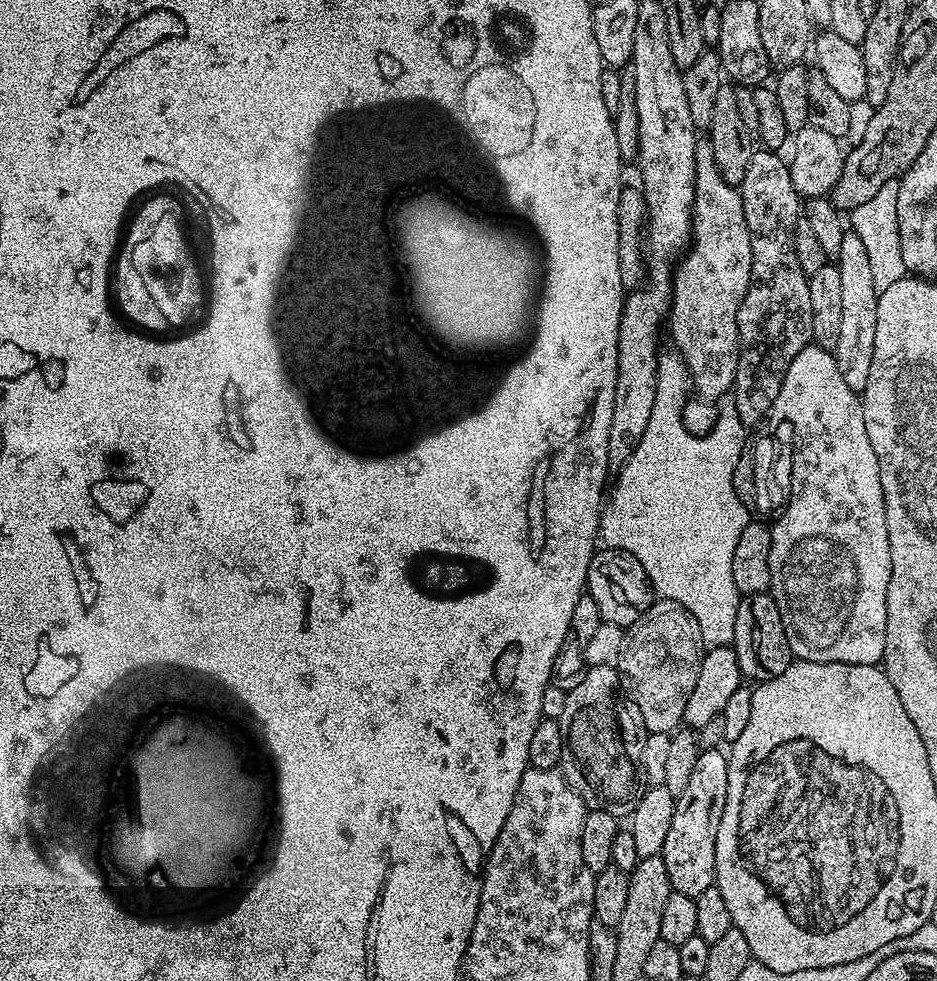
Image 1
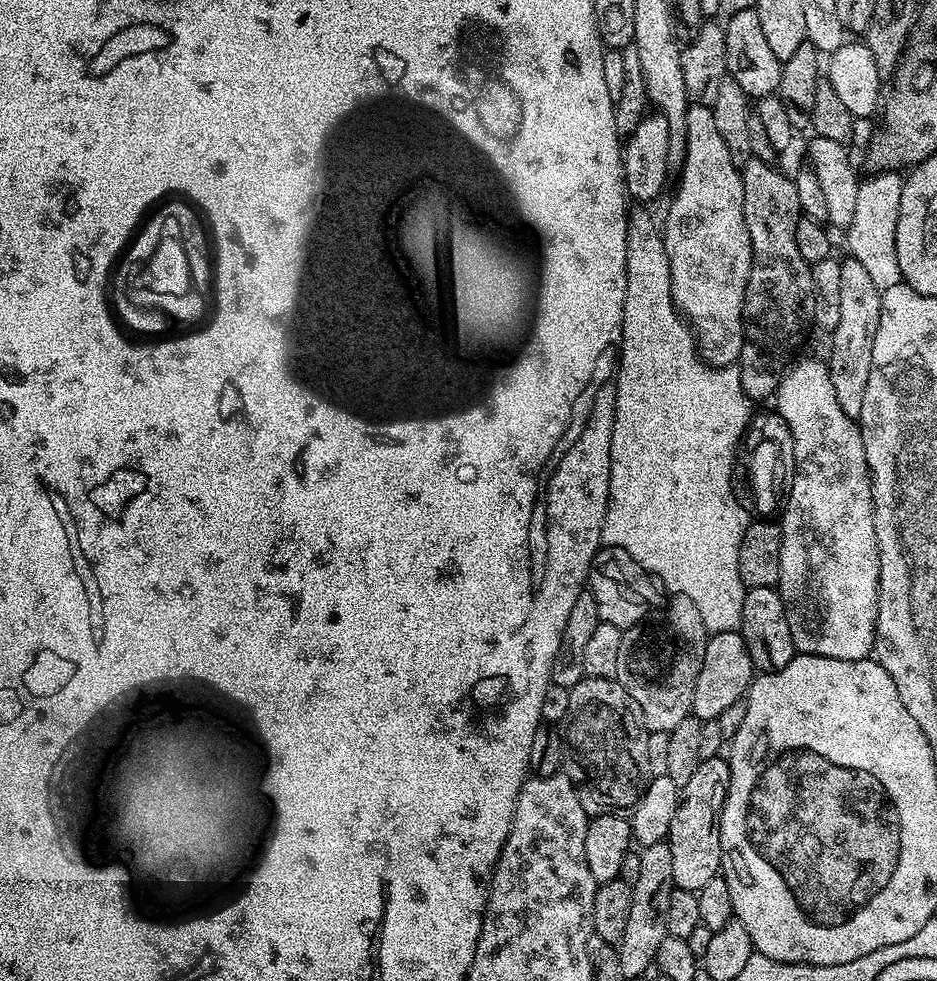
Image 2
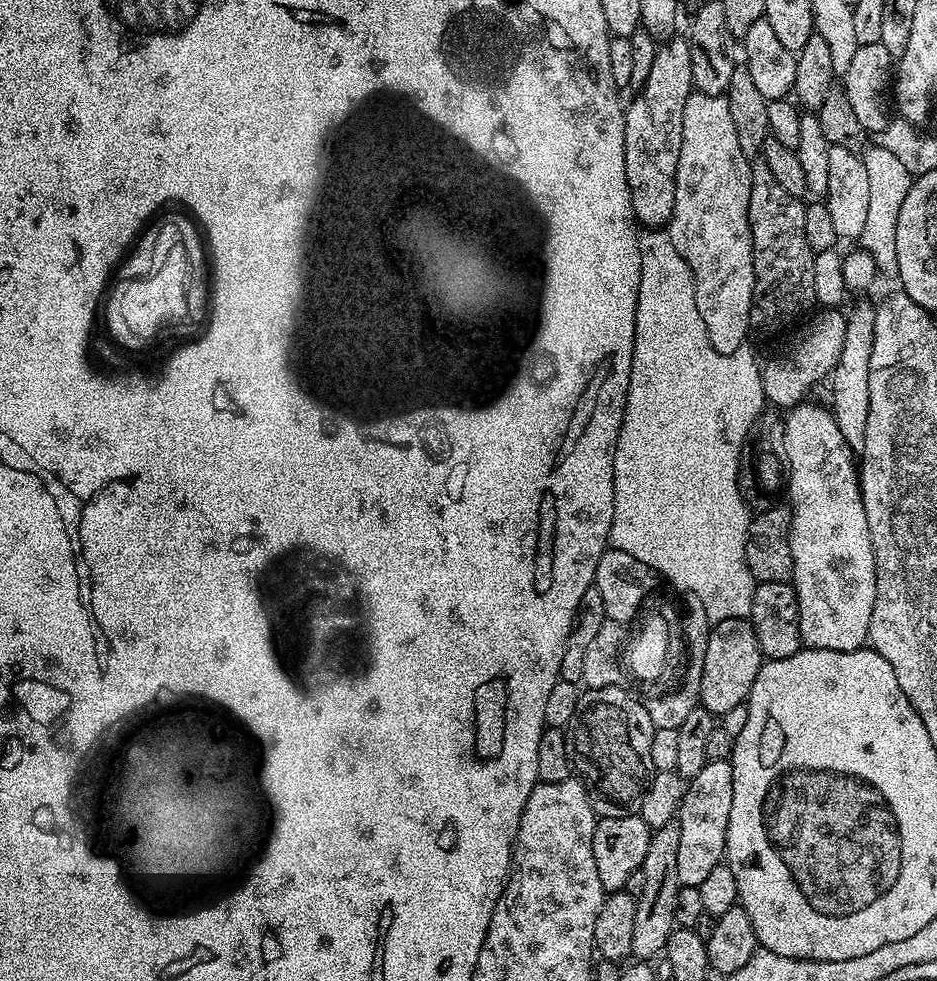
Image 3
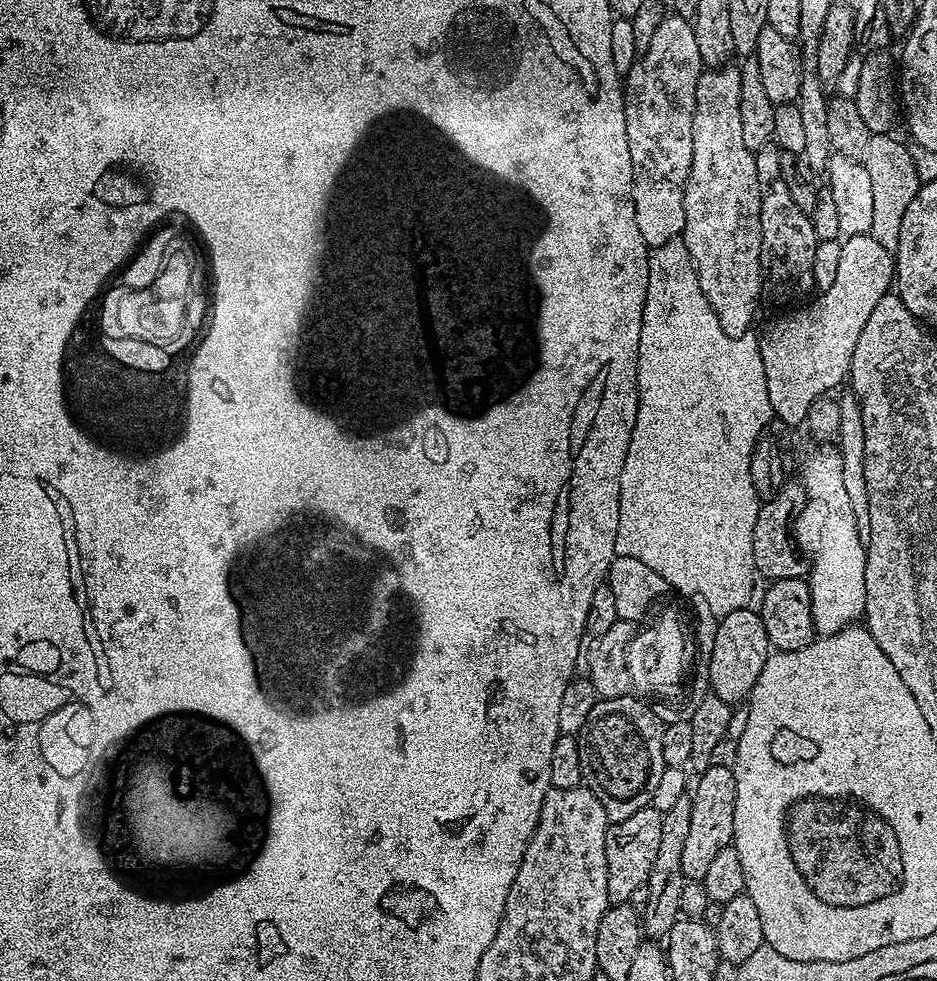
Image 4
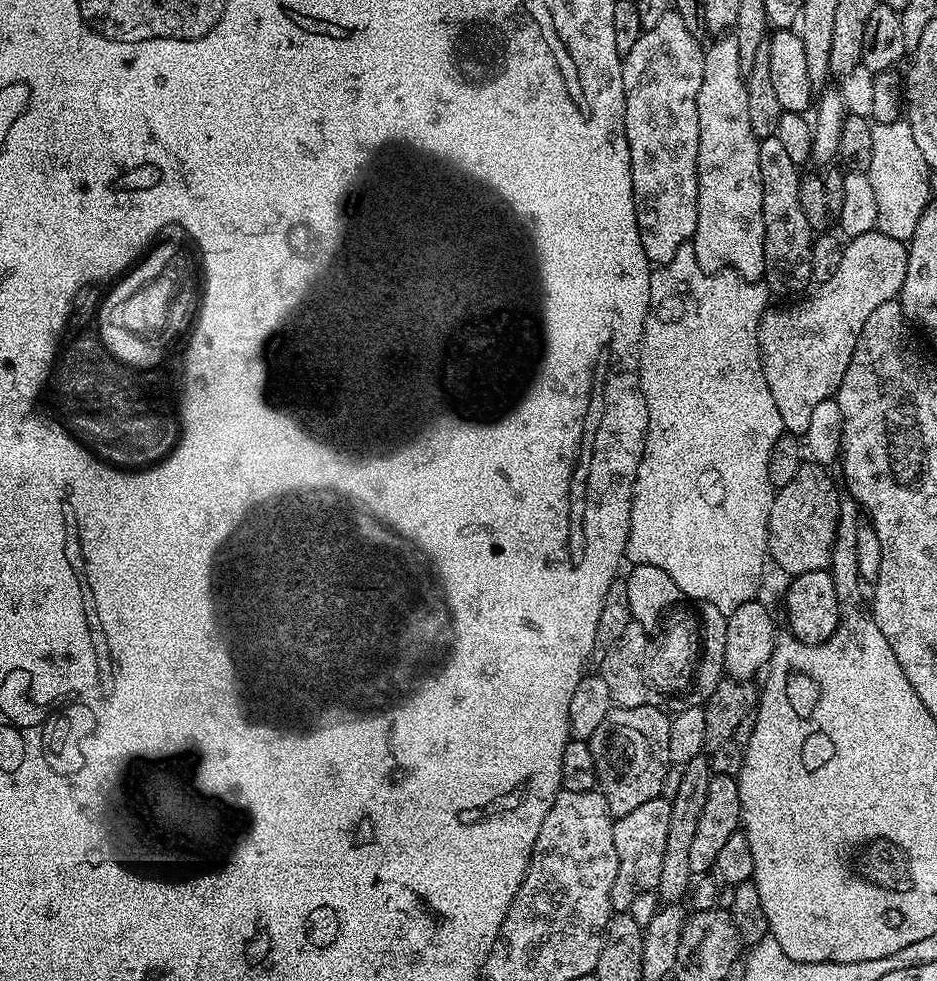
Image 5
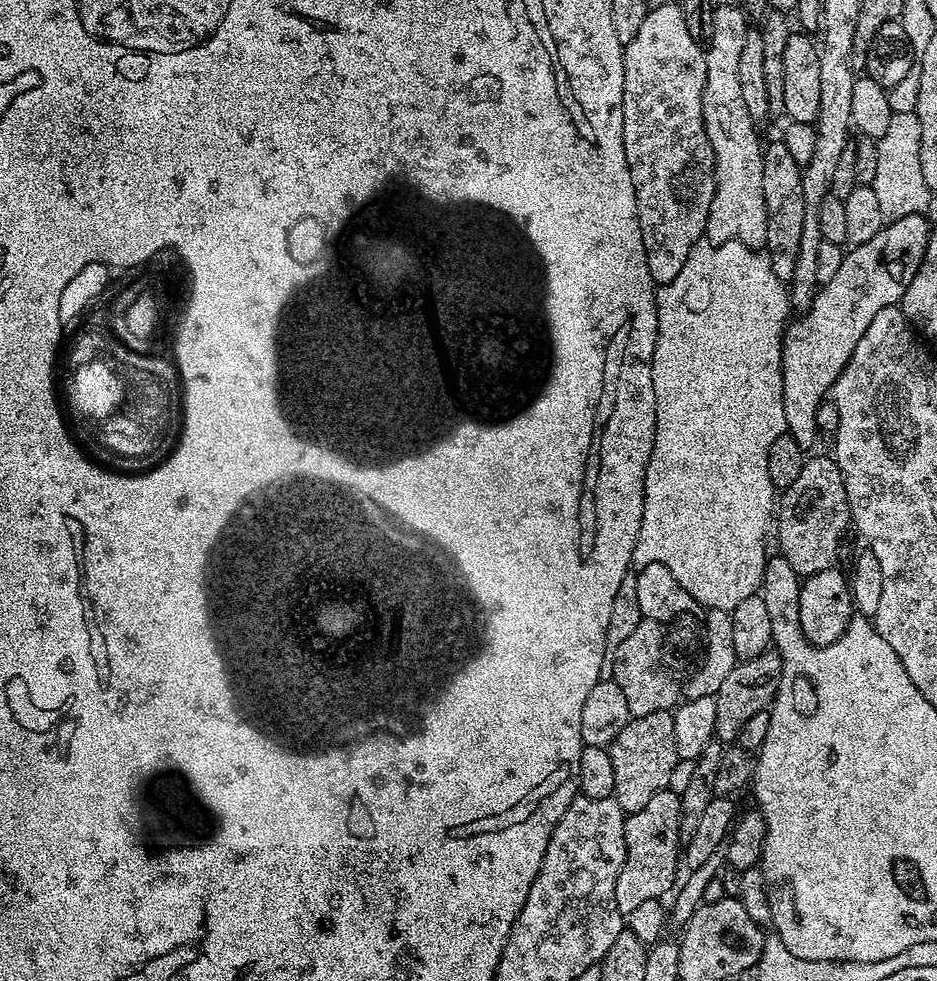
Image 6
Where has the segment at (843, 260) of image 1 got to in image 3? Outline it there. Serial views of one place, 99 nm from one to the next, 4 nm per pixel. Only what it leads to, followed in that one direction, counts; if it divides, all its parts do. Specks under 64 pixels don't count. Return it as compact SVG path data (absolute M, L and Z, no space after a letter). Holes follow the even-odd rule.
M870 303L856 304L852 313L847 313L844 321L846 338L842 342L842 354L838 354L838 362L830 377L832 384L832 404L830 411L834 422L838 422L838 430L842 430L842 438L846 438L846 446L850 446L853 455L863 455L866 446L866 422L870 419L870 350L874 350L874 318L875 307Z

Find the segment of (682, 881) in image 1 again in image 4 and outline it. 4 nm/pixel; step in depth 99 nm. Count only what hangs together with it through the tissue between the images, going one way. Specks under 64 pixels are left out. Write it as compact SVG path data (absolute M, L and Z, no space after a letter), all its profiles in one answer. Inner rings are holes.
M712 766L699 773L698 779L700 781L697 784L695 781L690 792L694 811L690 814L686 846L682 849L682 874L688 882L702 882L706 878L706 869L717 856L718 850L729 847L734 834L736 783L732 770L726 766Z

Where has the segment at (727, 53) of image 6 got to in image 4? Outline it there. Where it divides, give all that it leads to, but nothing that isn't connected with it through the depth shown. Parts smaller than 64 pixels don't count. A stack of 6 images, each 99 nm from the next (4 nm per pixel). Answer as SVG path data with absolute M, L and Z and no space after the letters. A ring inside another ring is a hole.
M736 66L709 68L698 78L694 102L694 154L684 191L686 222L682 239L696 267L696 277L702 286L708 305L714 310L722 330L728 336L747 337L748 327L756 316L756 303L762 300L760 286L760 251L762 250L762 222L760 221L760 183L756 153L742 142L742 114L740 95L742 82Z

